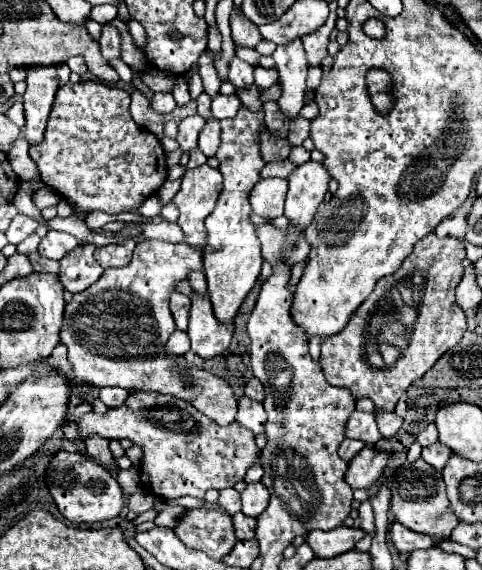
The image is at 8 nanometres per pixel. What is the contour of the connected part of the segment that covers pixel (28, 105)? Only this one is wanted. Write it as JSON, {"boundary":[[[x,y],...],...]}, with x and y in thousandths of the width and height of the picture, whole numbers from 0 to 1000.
{"boundary":[[[75,114],[75,121],[54,121],[54,163],[50,163],[50,191],[54,191],[54,223],[50,237],[58,251],[83,251],[91,240],[100,198],[112,177],[112,163],[120,156],[120,128],[112,114]]]}

